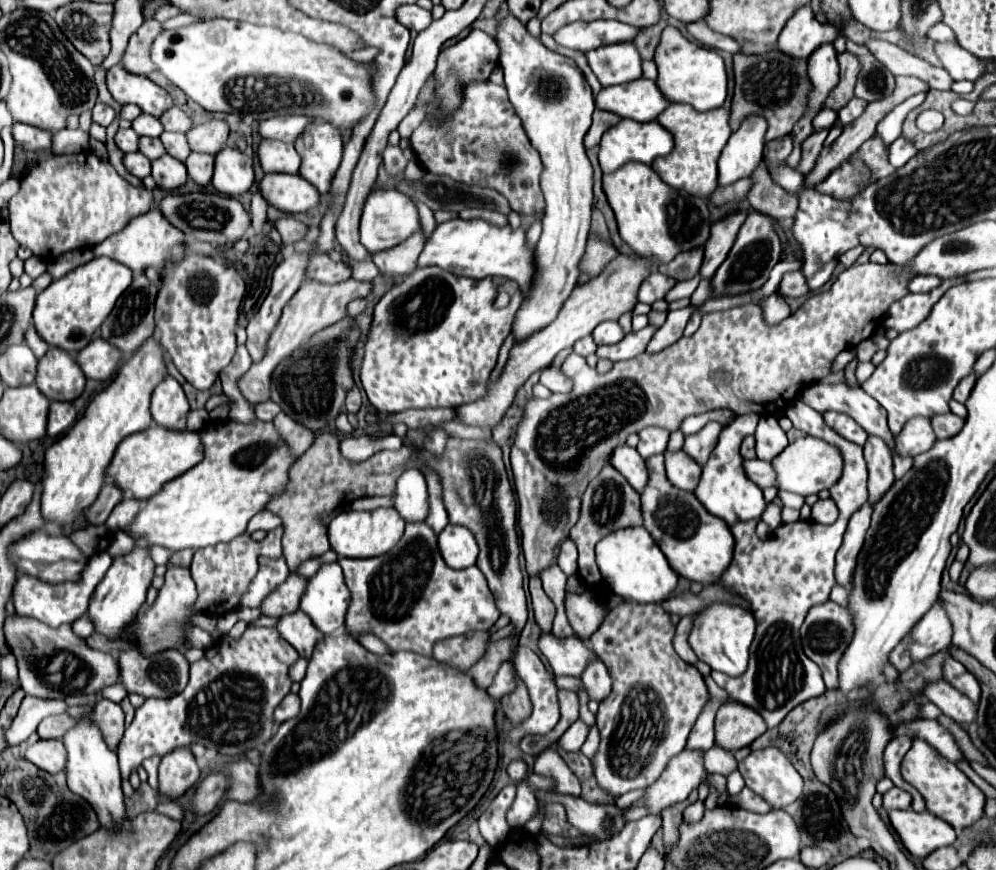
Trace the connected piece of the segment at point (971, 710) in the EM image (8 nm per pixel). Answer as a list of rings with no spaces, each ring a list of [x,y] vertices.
[[[946,681],[930,683],[924,689],[924,695],[928,701],[932,701],[944,715],[952,717],[956,723],[974,723],[976,721],[976,709],[978,705],[972,703],[968,697],[964,697],[960,691],[950,687]]]

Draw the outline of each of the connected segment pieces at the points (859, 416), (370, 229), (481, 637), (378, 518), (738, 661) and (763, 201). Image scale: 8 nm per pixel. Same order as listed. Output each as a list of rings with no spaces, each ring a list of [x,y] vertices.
[[[818,381],[810,387],[804,389],[804,403],[810,405],[812,409],[816,409],[818,413],[826,413],[826,411],[838,411],[838,413],[846,413],[850,415],[858,425],[862,425],[866,429],[868,435],[878,435],[882,437],[890,449],[894,451],[894,435],[890,433],[888,425],[886,425],[886,409],[872,399],[868,393],[864,393],[862,387],[850,387],[848,383],[826,383],[826,381]]]
[[[376,189],[370,193],[370,197],[364,203],[362,219],[360,219],[360,241],[366,247],[370,255],[378,251],[392,249],[394,245],[400,245],[408,237],[412,237],[420,229],[420,215],[414,201],[406,195],[402,195],[396,189]]]
[[[472,633],[462,637],[450,637],[438,641],[434,645],[434,659],[454,669],[466,673],[476,661],[480,661],[486,653],[486,641],[490,639],[488,633]]]
[[[380,507],[374,511],[346,509],[338,513],[328,525],[328,539],[338,557],[376,557],[390,551],[404,535],[404,519],[394,507]]]
[[[714,603],[696,615],[688,641],[698,659],[708,663],[714,671],[722,671],[730,677],[740,677],[748,669],[748,655],[750,645],[754,641],[754,633],[756,633],[756,621],[750,611],[740,609],[736,605]]]
[[[764,163],[758,165],[758,169],[752,173],[752,177],[754,177],[754,187],[748,193],[750,205],[758,213],[770,215],[778,221],[792,219],[796,209],[798,209],[798,199],[794,195],[786,193],[782,187],[774,185],[774,181],[770,179],[770,173],[764,167]]]

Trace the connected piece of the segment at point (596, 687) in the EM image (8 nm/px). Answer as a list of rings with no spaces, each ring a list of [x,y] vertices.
[[[592,657],[586,671],[582,673],[582,681],[588,689],[590,699],[596,699],[596,701],[602,701],[610,693],[610,687],[612,687],[612,677],[606,665],[602,665],[598,657]]]

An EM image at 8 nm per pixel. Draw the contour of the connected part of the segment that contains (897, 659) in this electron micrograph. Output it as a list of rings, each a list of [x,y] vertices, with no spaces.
[[[906,639],[890,653],[890,663],[902,673],[902,671],[906,671],[910,665],[912,665],[912,659],[910,659],[910,655],[908,655],[908,651],[906,651]]]

